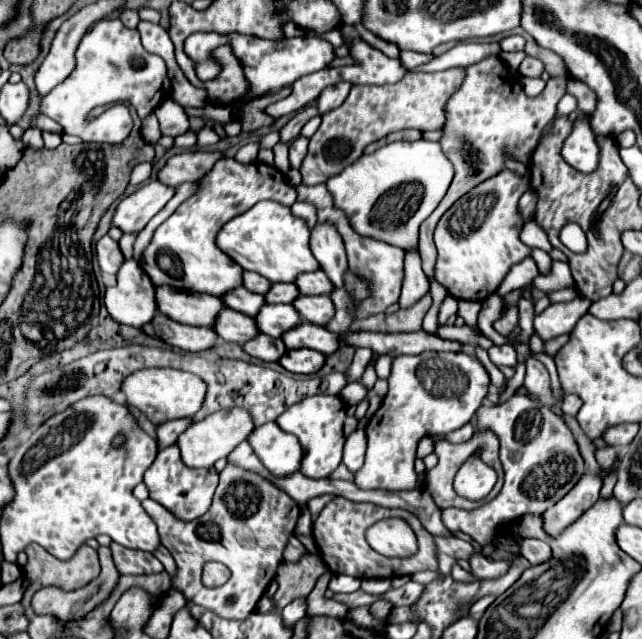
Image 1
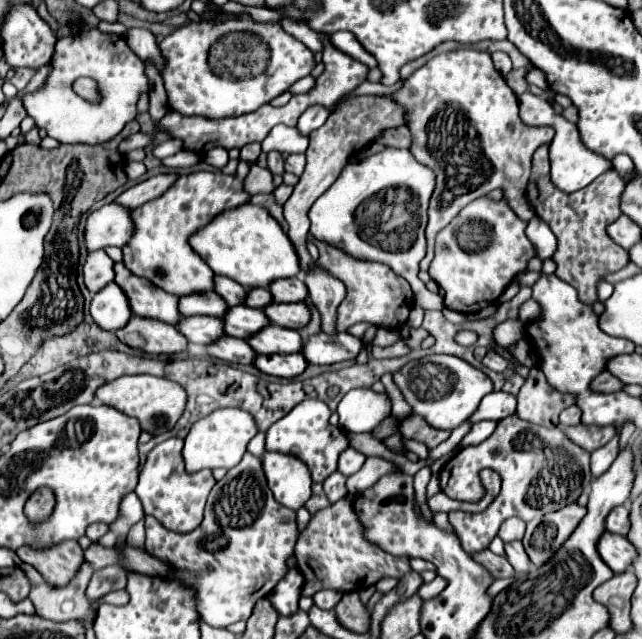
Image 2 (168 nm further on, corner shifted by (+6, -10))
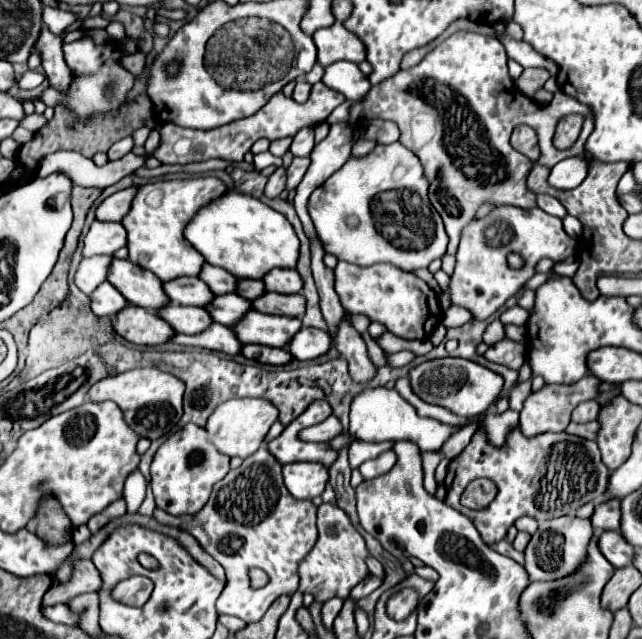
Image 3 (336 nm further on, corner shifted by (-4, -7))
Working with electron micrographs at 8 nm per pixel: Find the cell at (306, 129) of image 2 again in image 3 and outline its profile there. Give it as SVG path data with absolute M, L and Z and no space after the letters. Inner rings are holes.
M314 126L310 128L302 128L296 136L294 142L290 146L290 152L294 156L310 156L310 152L314 150Z

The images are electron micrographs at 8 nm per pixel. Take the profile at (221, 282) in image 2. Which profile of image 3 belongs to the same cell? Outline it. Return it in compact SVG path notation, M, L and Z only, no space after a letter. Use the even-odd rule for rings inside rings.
M204 264L202 272L200 272L200 278L210 286L210 290L216 296L234 294L234 288L238 288L238 278L236 276L232 276L224 268L218 268L218 266L212 266L212 264Z

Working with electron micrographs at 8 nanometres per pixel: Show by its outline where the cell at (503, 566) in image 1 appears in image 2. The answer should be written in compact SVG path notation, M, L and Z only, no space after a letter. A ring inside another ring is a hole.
M436 577L436 579L434 579L434 581L430 581L430 583L422 583L422 585L420 585L420 589L418 589L418 595L420 595L422 599L430 599L430 597L436 597L444 587L446 587L444 579Z

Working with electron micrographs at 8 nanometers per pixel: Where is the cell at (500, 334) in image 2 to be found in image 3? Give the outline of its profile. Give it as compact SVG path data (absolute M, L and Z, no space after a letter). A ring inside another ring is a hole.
M512 306L508 308L502 316L500 316L502 324L514 324L514 326L524 326L526 320L528 320L528 310L524 308L518 308L518 306Z

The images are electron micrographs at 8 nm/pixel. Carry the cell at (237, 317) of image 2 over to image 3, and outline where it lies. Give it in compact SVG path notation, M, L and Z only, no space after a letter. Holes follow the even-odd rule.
M226 294L226 296L216 296L206 306L206 310L210 312L214 322L234 326L238 324L238 320L242 320L242 316L246 316L246 312L252 310L252 302L242 300L242 296L238 294Z

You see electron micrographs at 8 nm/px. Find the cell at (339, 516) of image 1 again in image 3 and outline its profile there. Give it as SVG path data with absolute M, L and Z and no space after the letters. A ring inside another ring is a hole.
M322 504L318 508L318 540L310 554L300 562L300 590L312 594L316 602L326 602L334 596L348 598L350 590L368 576L366 558L370 558L366 540L352 524L350 516L336 504Z

